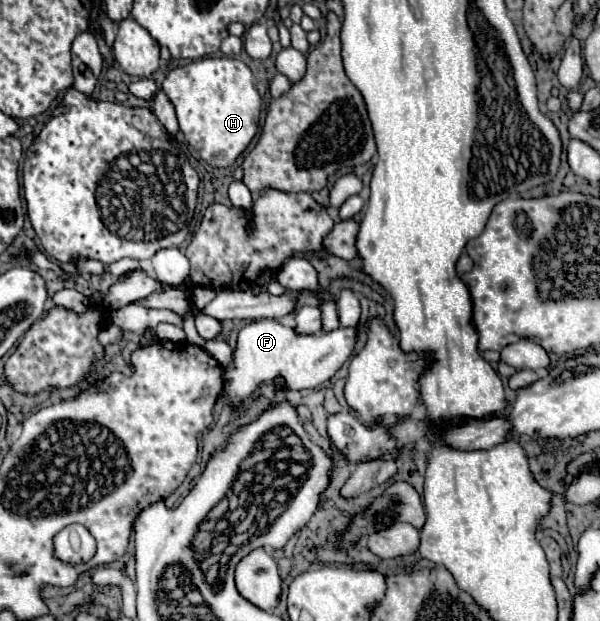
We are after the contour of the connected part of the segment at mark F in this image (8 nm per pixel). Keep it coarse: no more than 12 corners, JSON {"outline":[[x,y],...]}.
{"outline":[[275,319],[239,331],[223,397],[263,381],[315,389],[351,357],[357,327],[303,335]]}

